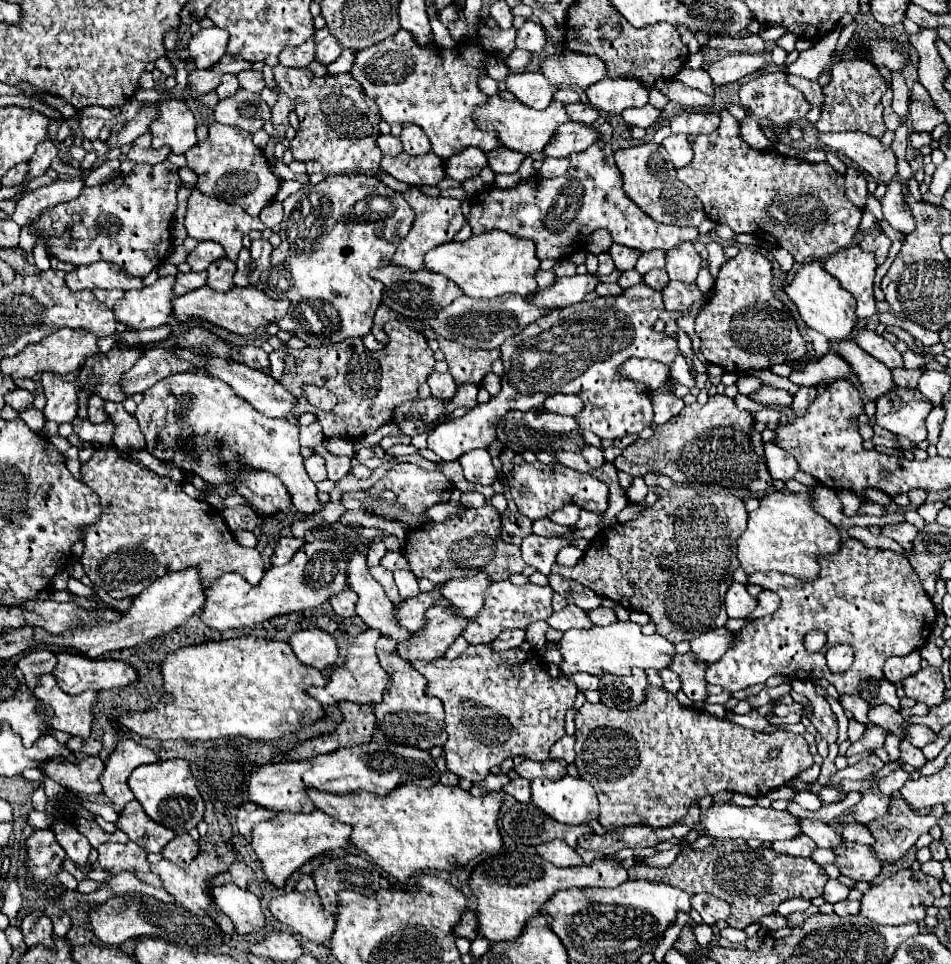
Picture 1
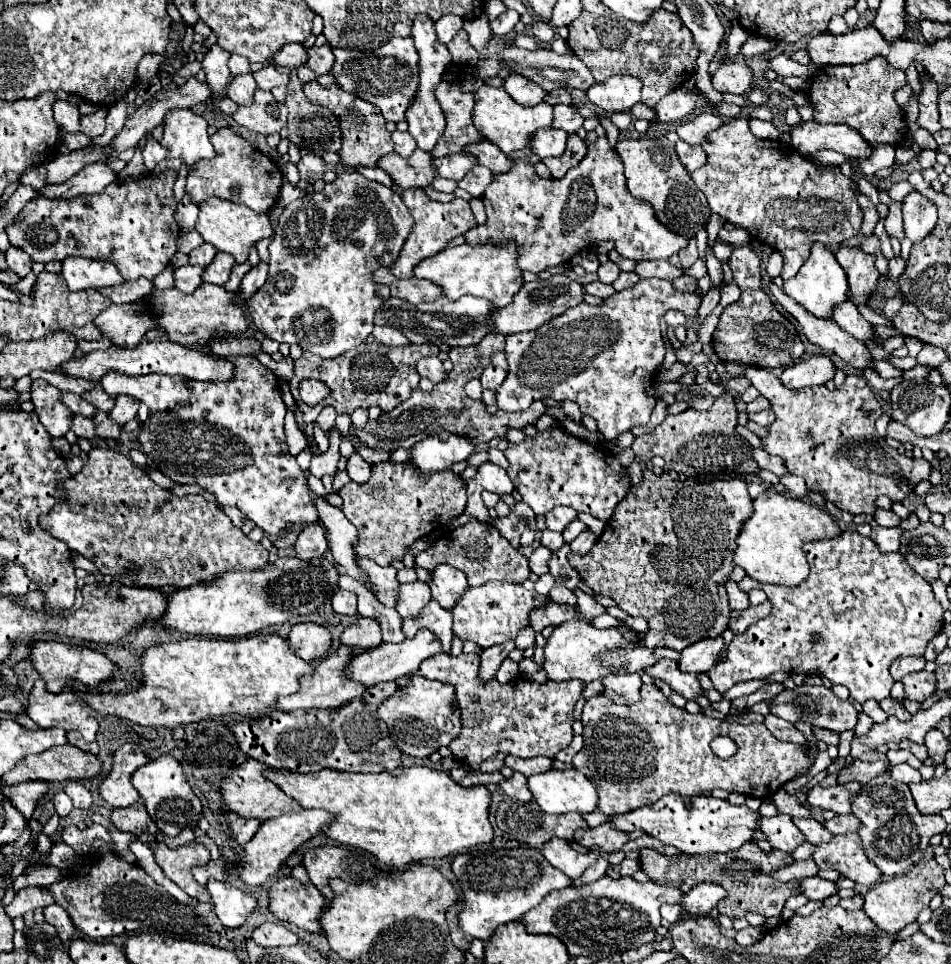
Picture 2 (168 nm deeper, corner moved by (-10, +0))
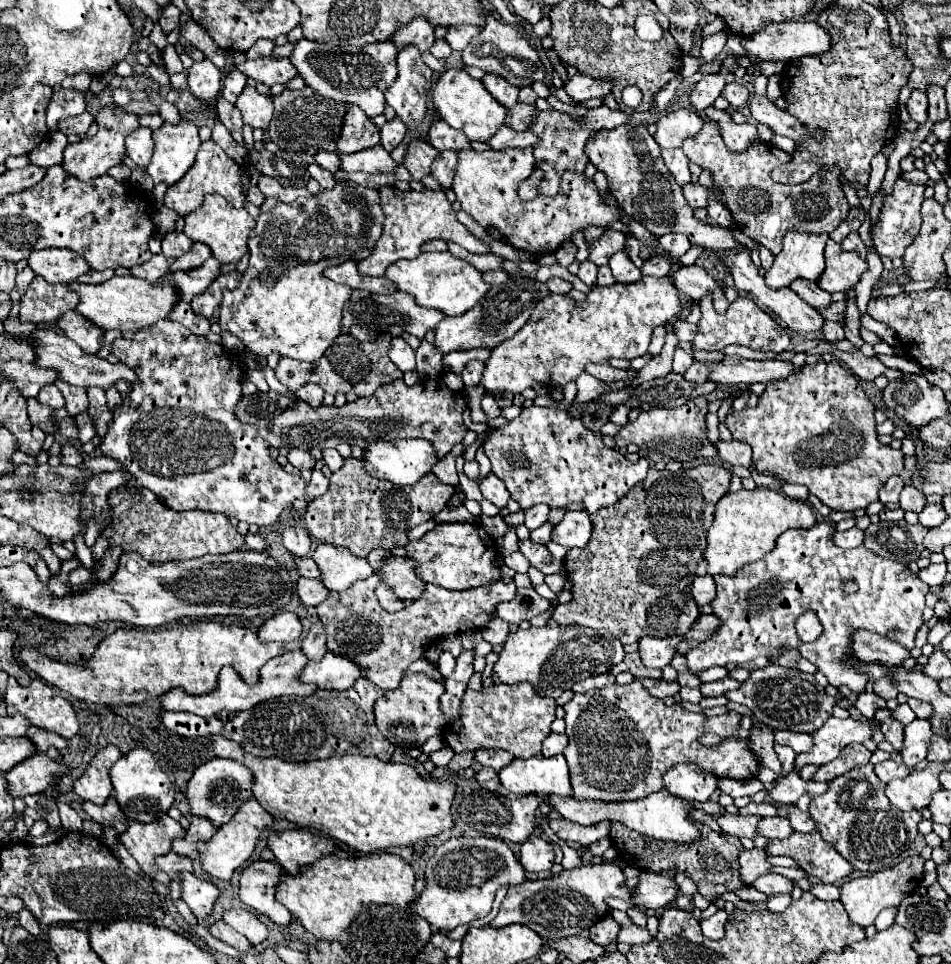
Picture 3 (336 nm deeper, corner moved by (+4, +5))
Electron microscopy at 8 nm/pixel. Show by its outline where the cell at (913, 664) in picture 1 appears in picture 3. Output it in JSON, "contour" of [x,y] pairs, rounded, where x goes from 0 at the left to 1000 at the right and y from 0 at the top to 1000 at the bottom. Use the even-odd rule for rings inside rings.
{"contour":[[[902,652],[896,659],[896,679],[913,688],[925,686],[934,692],[940,692],[948,690],[948,686],[957,682],[957,675],[934,661],[925,661],[911,652]]]}

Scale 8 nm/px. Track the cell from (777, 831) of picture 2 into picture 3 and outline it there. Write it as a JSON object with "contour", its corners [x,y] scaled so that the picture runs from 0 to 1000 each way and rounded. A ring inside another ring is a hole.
{"contour":[[[757,843],[749,845],[749,850],[757,856],[757,860],[766,866],[772,868],[795,868],[795,856],[799,848],[782,848],[782,845],[768,845],[768,843]]]}

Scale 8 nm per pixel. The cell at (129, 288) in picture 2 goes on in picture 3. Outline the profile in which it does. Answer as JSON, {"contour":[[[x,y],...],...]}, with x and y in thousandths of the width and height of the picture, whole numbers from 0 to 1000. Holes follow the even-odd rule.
{"contour":[[[111,279],[111,281],[93,281],[84,287],[84,294],[109,294],[109,289],[116,289],[120,287],[120,281],[118,279]]]}

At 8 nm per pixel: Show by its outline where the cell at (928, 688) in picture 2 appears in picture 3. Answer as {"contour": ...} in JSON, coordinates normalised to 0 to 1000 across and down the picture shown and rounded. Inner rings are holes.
{"contour":[[[932,702],[932,704],[923,704],[923,706],[919,709],[919,719],[925,721],[927,725],[942,725],[944,715],[942,715],[942,711],[938,709],[938,704]]]}

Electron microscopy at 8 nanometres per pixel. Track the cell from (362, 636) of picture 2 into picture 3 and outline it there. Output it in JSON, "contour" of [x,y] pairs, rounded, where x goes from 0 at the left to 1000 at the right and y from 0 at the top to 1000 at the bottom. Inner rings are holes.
{"contour":[[[330,646],[324,655],[324,659],[318,665],[318,677],[326,686],[336,686],[343,677],[343,661],[341,661],[341,648]]]}

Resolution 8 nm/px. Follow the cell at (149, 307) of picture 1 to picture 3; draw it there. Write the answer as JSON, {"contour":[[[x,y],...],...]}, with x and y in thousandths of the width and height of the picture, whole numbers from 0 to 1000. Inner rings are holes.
{"contour":[[[69,323],[67,327],[63,327],[63,331],[59,333],[59,339],[72,352],[80,354],[86,364],[90,364],[90,366],[103,366],[105,364],[105,350],[109,343],[105,343],[105,339],[97,337],[86,327],[80,327],[80,323]]]}

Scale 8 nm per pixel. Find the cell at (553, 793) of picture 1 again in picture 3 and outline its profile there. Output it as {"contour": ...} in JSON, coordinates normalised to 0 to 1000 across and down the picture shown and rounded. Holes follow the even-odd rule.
{"contour":[[[562,783],[557,787],[540,787],[534,796],[524,800],[526,812],[543,825],[566,825],[576,827],[580,823],[589,827],[599,827],[599,806],[593,783],[570,785]]]}

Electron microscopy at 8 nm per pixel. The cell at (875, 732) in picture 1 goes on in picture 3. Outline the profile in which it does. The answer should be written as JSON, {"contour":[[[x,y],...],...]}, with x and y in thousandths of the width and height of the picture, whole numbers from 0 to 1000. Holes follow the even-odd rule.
{"contour":[[[873,744],[862,758],[854,758],[854,779],[837,781],[835,794],[866,794],[873,787],[879,787],[883,783],[883,777],[887,777],[894,771],[909,771],[917,765],[917,754],[923,754],[921,748],[902,750],[898,746],[879,746]]]}

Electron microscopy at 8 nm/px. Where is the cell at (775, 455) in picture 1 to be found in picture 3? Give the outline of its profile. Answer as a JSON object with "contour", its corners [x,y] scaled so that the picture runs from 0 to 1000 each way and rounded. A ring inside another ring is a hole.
{"contour":[[[753,457],[751,460],[753,468],[755,468],[755,476],[774,484],[774,482],[780,482],[780,484],[789,484],[791,480],[791,468],[784,460],[778,460],[778,457]]]}

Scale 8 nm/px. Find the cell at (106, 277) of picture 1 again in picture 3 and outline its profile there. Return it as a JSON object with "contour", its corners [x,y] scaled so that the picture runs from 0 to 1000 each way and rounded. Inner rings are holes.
{"contour":[[[42,258],[29,267],[29,277],[50,294],[74,294],[88,285],[93,273],[72,258]]]}

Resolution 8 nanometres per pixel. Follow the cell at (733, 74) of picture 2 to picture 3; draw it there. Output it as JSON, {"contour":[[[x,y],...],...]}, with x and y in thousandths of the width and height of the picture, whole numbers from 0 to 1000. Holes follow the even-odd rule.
{"contour":[[[759,76],[740,78],[726,94],[726,107],[728,107],[730,115],[740,115],[742,111],[747,111],[753,105],[753,101],[757,99],[761,88],[763,88],[763,80]]]}

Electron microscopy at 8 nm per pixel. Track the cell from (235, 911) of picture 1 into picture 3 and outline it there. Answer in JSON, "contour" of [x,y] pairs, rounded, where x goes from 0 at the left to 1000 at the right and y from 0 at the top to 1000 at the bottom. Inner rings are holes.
{"contour":[[[189,906],[189,918],[189,933],[200,941],[204,951],[217,953],[223,947],[227,930],[231,928],[229,920],[225,920],[221,914],[204,910],[202,906]]]}

